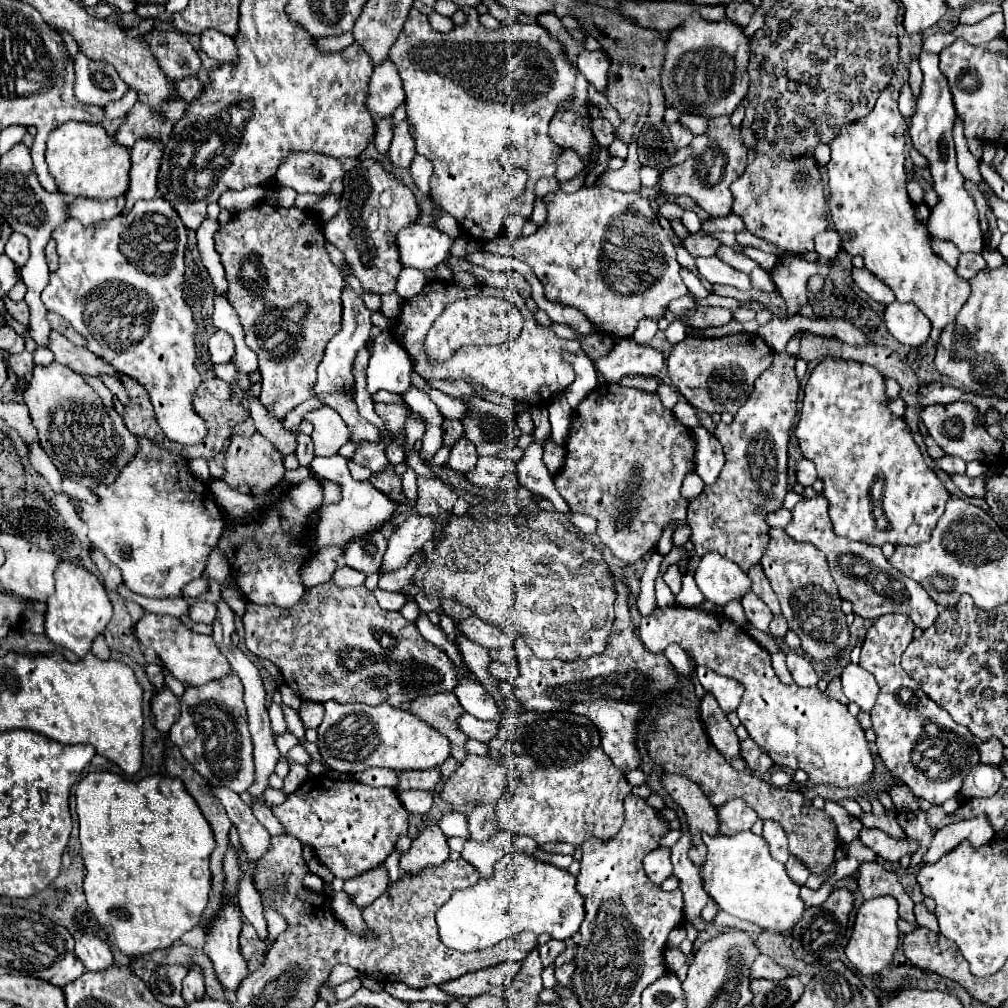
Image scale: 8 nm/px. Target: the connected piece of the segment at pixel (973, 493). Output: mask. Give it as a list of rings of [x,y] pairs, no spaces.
[[[987,471],[985,475],[979,475],[979,477],[951,475],[951,479],[965,495],[969,495],[969,497],[985,497],[985,479],[989,479],[989,475],[993,475],[993,473]]]

